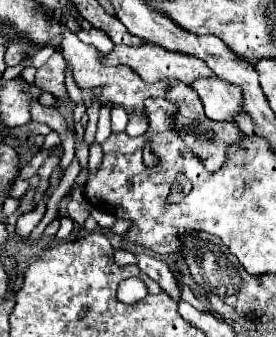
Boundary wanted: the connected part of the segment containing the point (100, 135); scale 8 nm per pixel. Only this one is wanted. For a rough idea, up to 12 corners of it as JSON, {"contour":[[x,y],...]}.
{"contour":[[111,106],[99,110],[95,141],[103,143],[112,133]]}

